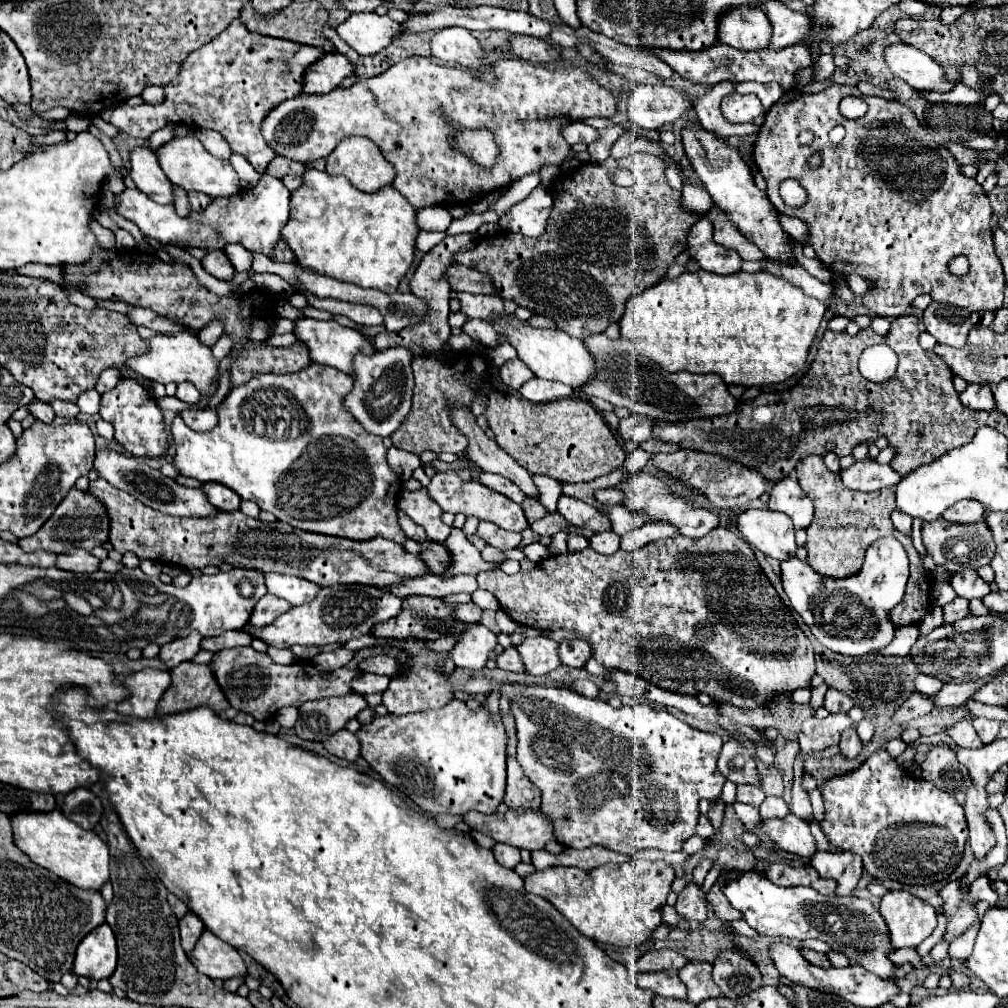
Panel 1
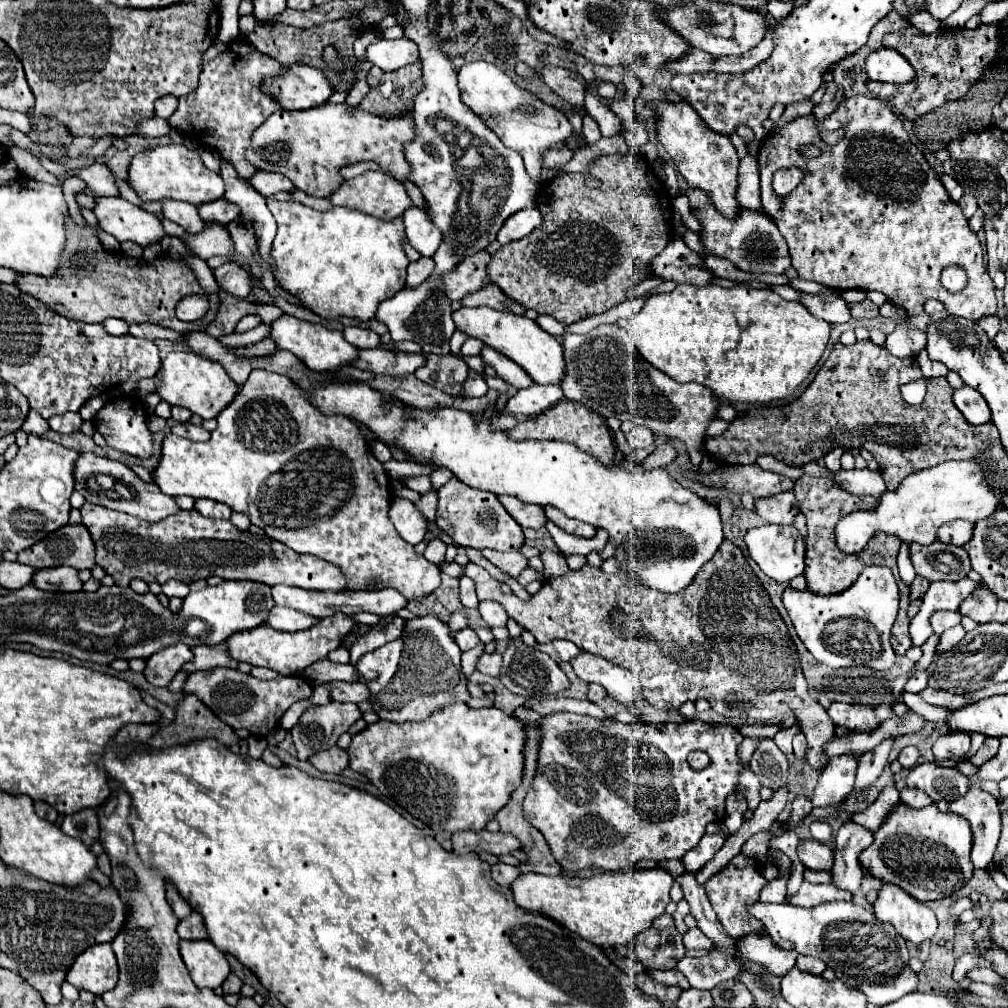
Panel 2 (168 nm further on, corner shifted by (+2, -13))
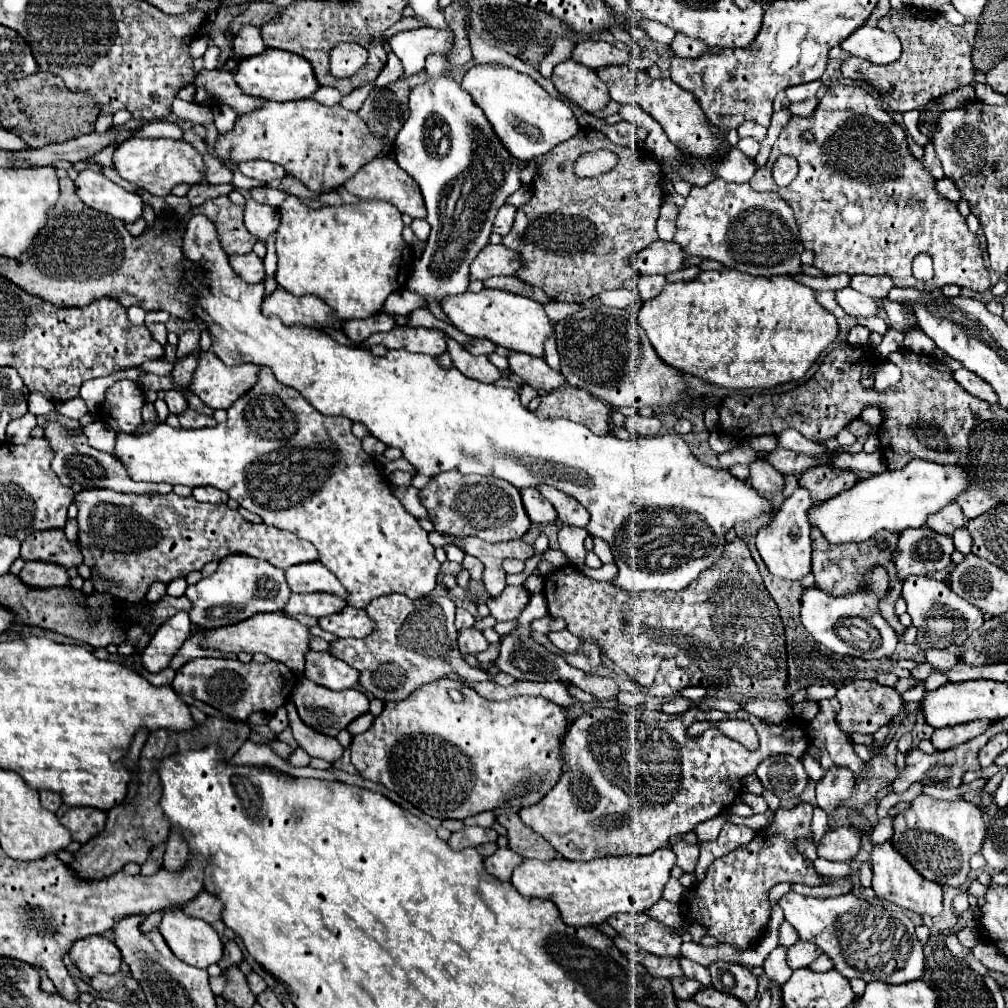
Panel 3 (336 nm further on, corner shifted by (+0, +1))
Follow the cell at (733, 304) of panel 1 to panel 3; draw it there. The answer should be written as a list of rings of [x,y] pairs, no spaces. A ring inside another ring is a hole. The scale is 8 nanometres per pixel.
[[[729,268],[702,271],[689,282],[679,280],[667,284],[657,298],[643,302],[637,318],[665,364],[681,370],[683,374],[693,374],[734,391],[768,390],[777,384],[803,378],[819,354],[839,334],[835,316],[815,300],[815,292],[811,288],[791,280],[789,276],[747,276],[745,272]]]

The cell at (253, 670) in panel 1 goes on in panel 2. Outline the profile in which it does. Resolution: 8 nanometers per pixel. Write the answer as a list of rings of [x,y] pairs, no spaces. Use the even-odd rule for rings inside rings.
[[[213,668],[189,674],[183,684],[183,694],[195,694],[219,720],[223,720],[231,728],[245,728],[253,736],[267,736],[279,726],[281,716],[293,702],[311,698],[313,688],[301,676],[277,676],[273,680],[257,680],[251,674],[243,674],[233,668]]]

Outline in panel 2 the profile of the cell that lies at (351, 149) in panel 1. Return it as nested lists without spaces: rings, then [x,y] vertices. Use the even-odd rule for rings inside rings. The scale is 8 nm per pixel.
[[[365,172],[363,176],[345,180],[343,186],[331,196],[331,202],[381,220],[401,218],[403,212],[413,206],[403,184],[383,172]]]

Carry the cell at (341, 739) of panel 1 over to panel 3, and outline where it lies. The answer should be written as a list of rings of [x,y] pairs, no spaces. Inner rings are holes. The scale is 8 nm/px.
[[[291,700],[285,704],[287,712],[289,712],[289,724],[293,728],[293,738],[297,740],[297,744],[309,754],[309,756],[317,756],[317,758],[323,758],[327,762],[335,762],[337,758],[341,758],[343,754],[343,746],[339,744],[337,738],[331,738],[331,736],[325,736],[325,734],[319,734],[315,732],[313,728],[307,728],[297,712],[295,712],[295,706],[291,704]]]

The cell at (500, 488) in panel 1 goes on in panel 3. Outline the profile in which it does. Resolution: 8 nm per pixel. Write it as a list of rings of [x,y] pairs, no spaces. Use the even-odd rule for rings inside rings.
[[[523,488],[519,492],[521,492],[523,506],[525,506],[525,510],[527,510],[527,514],[529,514],[529,518],[533,522],[547,524],[547,522],[553,522],[557,518],[555,508],[545,500],[545,496],[539,490],[535,490],[535,488]]]

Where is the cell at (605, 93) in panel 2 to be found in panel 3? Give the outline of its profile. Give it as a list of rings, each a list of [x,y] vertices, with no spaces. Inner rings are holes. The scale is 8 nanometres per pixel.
[[[599,68],[597,76],[607,84],[609,96],[615,102],[637,104],[639,108],[643,108],[663,126],[669,140],[677,148],[685,150],[687,154],[697,156],[697,158],[717,158],[727,148],[719,140],[719,136],[711,132],[711,122],[707,120],[705,112],[701,110],[697,98],[691,92],[679,88],[679,84],[675,84],[671,78],[653,80],[647,72],[639,72],[635,68]]]

